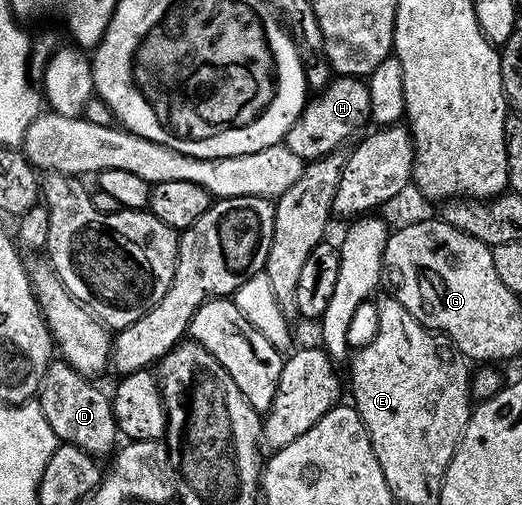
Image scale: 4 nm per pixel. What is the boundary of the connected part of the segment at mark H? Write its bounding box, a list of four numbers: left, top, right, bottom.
[283,77,371,164]

